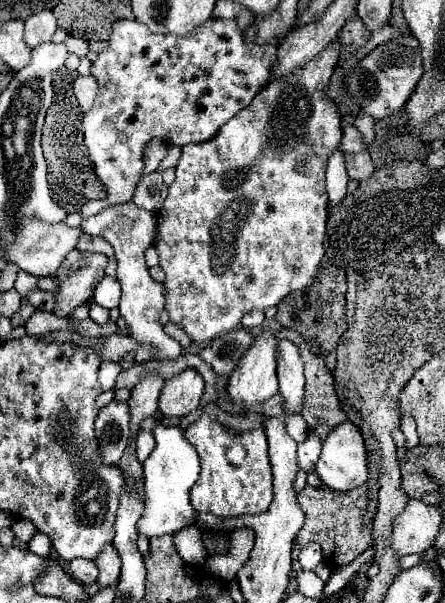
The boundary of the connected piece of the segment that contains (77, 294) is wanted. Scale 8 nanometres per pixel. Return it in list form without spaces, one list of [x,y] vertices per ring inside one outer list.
[[[81,250],[69,252],[61,268],[57,270],[59,292],[55,294],[53,312],[57,316],[69,316],[73,308],[89,302],[93,298],[95,286],[105,276],[105,266],[107,266],[105,254]]]

